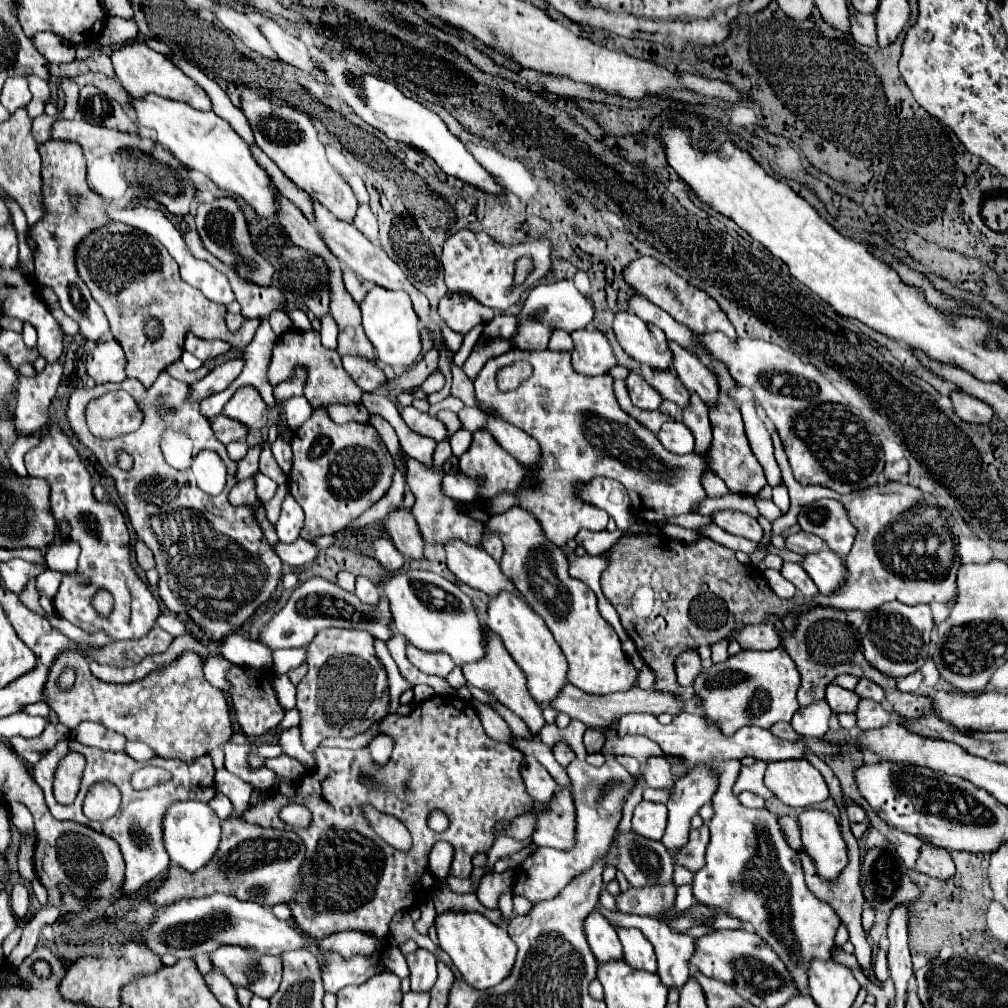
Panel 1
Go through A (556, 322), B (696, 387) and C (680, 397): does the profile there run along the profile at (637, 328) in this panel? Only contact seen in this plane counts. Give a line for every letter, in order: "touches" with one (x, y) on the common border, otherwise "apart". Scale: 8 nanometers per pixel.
A: apart
B: touches (672, 354)
C: touches (661, 369)

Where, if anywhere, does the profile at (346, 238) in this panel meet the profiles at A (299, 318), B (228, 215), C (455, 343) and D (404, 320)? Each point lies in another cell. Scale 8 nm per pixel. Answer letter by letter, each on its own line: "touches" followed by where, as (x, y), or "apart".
A: apart
B: apart
C: touches (441, 333)
D: touches (408, 297)

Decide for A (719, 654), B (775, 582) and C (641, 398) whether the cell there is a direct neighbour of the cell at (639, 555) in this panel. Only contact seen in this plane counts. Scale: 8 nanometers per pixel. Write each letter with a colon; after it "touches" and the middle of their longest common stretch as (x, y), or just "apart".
A: touches (728, 636)
B: touches (773, 591)
C: apart

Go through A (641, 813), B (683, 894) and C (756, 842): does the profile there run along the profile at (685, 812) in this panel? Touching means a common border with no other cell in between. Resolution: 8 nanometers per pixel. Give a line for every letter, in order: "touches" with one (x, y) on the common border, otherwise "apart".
A: touches (666, 822)
B: apart
C: touches (716, 782)

